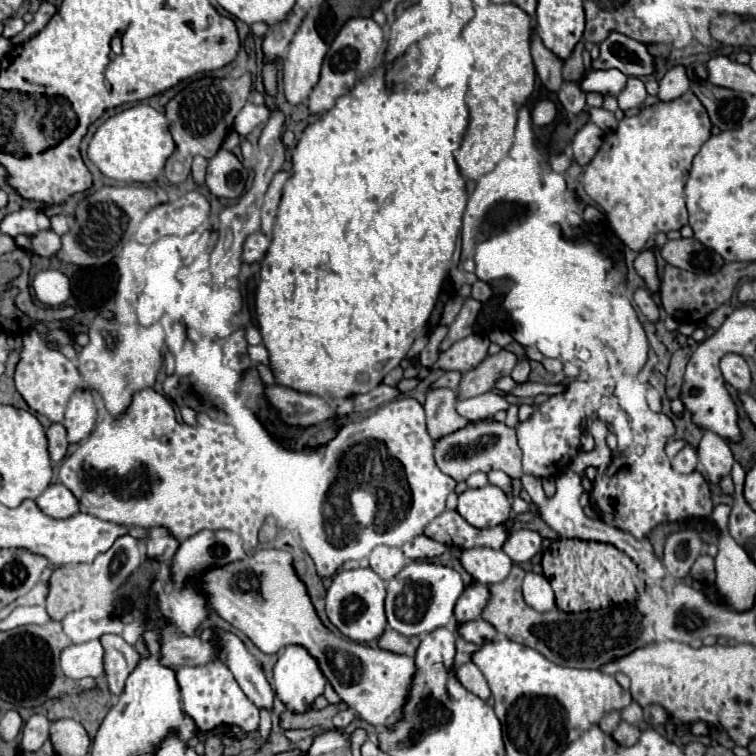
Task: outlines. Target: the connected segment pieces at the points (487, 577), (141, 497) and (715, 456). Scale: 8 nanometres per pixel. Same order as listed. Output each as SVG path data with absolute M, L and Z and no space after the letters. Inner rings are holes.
M492 548L462 550L458 554L458 560L474 580L484 584L502 582L512 568L512 560L502 550L492 550Z
M144 388L144 390L140 390L140 392L136 392L132 396L128 408L118 418L112 418L112 414L109 413L96 413L96 422L94 422L92 432L76 448L76 452L64 460L64 464L60 466L58 478L78 498L80 512L86 512L86 514L92 514L96 518L110 520L110 522L116 522L116 524L124 524L124 526L144 526L144 528L166 526L180 542L184 542L186 538L198 534L200 530L232 530L232 532L242 536L244 550L252 552L258 546L258 530L260 530L260 526L262 526L262 522L266 518L266 510L264 510L264 504L260 500L260 494L262 494L262 490L260 490L260 482L262 482L262 466L260 466L260 462L262 460L256 456L256 452L252 452L248 442L238 438L234 426L230 426L226 422L212 420L212 418L200 418L200 422L196 426L180 424L180 422L176 422L176 414L174 414L174 406L172 406L170 398L156 392L154 388Z
M706 430L698 444L700 464L712 484L718 484L724 476L730 476L734 456L726 440L722 440L716 432Z

